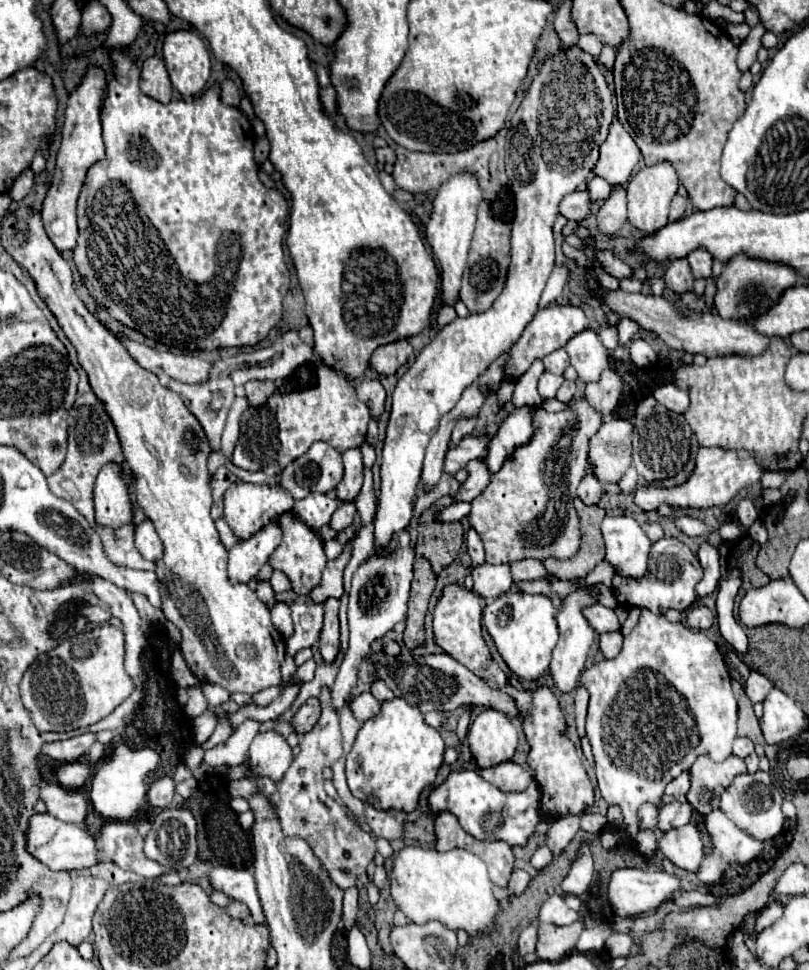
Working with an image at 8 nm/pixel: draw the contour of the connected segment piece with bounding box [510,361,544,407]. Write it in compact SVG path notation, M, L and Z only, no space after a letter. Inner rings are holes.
M534 361L532 367L516 383L516 389L514 389L512 401L510 401L514 407L526 407L526 403L534 403L534 407L538 407L542 403L542 399L540 399L540 395L536 391L536 383L538 383L542 373L544 373L542 361Z

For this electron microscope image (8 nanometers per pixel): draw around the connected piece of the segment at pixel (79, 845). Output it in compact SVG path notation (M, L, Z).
M48 813L34 815L30 819L30 829L28 829L28 851L48 865L52 871L74 871L74 869L86 869L98 865L100 851L96 845L96 839L88 833L88 829L78 827L74 823L64 823L60 819L54 819Z

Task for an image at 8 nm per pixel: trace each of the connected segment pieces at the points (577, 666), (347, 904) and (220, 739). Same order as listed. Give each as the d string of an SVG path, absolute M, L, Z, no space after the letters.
M576 589L572 593L568 593L564 599L562 599L562 605L556 613L556 623L558 623L558 629L560 629L560 639L552 651L552 663L550 663L550 673L552 673L552 679L554 679L554 685L568 693L576 687L576 681L584 669L584 663L588 659L588 651L596 639L596 631L594 627L590 627L588 619L584 617L584 609L586 607L592 607L594 603L598 603L596 595L590 591L590 589Z
M350 887L344 891L343 896L343 920L347 931L355 924L356 913L358 913L358 891L356 887Z
M222 717L220 723L218 723L218 727L216 727L216 731L212 733L212 737L210 737L206 743L202 743L202 747L204 747L204 749L212 749L212 747L216 747L216 745L222 745L222 743L226 743L226 741L232 737L234 731L236 731L236 729L232 727L230 719L228 719L228 717Z

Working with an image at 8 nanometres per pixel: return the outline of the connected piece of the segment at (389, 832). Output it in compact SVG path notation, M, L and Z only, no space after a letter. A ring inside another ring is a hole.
M366 805L366 823L370 825L372 833L378 837L384 837L388 841L396 841L404 837L404 825L394 819L388 811L382 809L374 809L372 805Z

